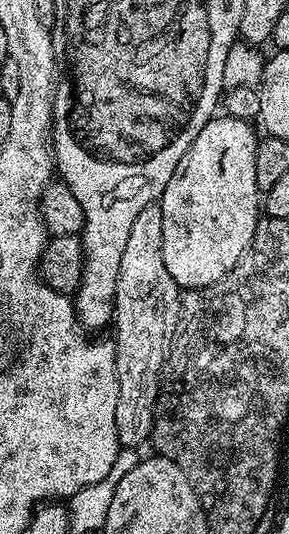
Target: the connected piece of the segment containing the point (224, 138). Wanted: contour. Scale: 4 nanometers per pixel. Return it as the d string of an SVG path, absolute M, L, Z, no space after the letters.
M216 115L201 127L197 139L181 155L181 163L177 163L177 171L173 171L173 179L165 187L163 196L159 198L157 204L161 207L161 231L163 232L163 254L165 255L165 268L169 270L169 275L184 290L204 289L207 285L216 285L222 277L227 274L235 264L241 260L247 248L251 246L251 240L255 234L257 223L261 220L261 191L257 187L257 147L261 140L260 134L255 134L256 126L250 120L243 120L228 115Z

